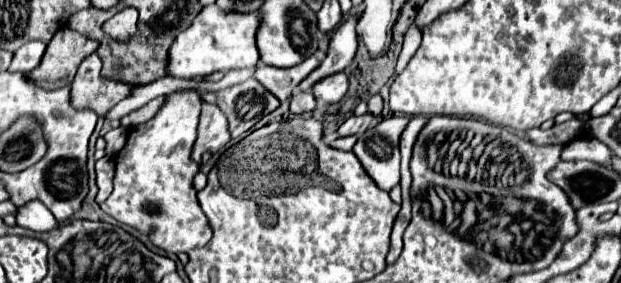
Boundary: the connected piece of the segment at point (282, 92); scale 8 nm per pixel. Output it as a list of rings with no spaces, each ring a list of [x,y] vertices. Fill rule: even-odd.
[[[307,58],[305,62],[289,68],[289,70],[273,70],[271,66],[259,64],[255,70],[255,80],[259,80],[271,94],[275,94],[279,100],[287,100],[291,92],[297,88],[301,80],[305,80],[307,74],[311,74],[319,66],[319,60]]]

